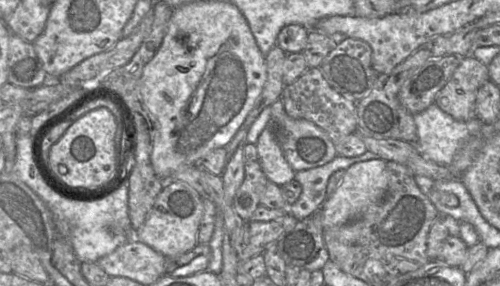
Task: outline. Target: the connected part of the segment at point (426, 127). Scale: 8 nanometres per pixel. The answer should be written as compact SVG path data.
M435 103L413 115L418 140L414 144L425 159L448 166L465 143L476 135L482 122L473 118L467 122L454 119Z

